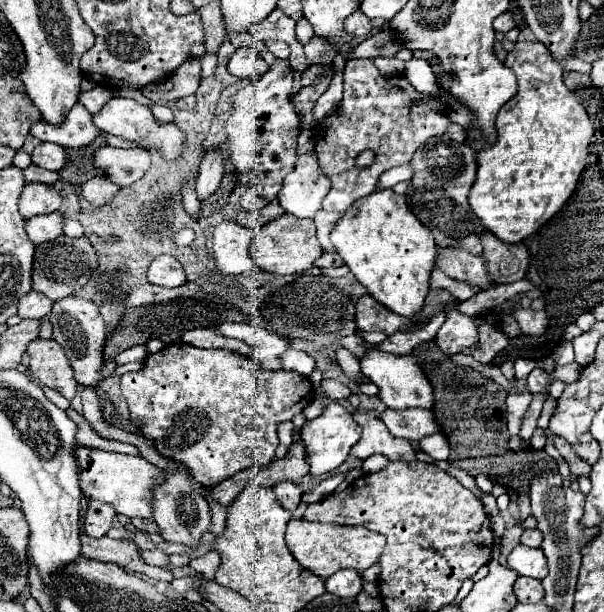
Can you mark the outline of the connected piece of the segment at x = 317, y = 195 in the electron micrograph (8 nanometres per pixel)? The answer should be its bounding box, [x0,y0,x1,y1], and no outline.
[278,153,330,217]

